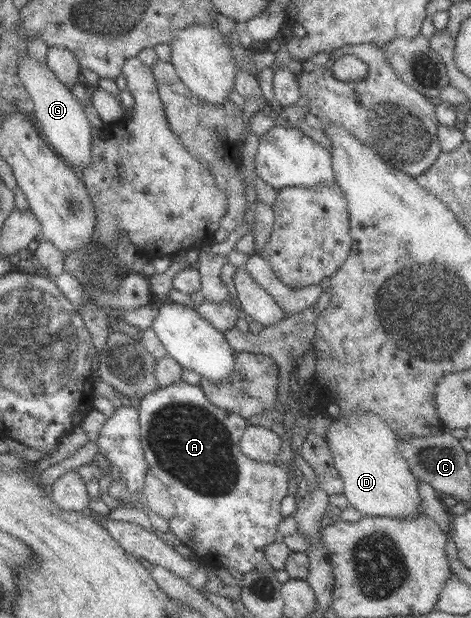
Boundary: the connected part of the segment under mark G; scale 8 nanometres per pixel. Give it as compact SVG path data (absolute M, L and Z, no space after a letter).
M24 53L17 62L17 73L33 100L34 118L40 126L40 132L48 138L46 142L62 160L81 175L83 168L93 163L91 142L96 132L92 131L90 121L79 100L70 93L70 89L63 82L58 80L46 60L39 62L29 53Z

